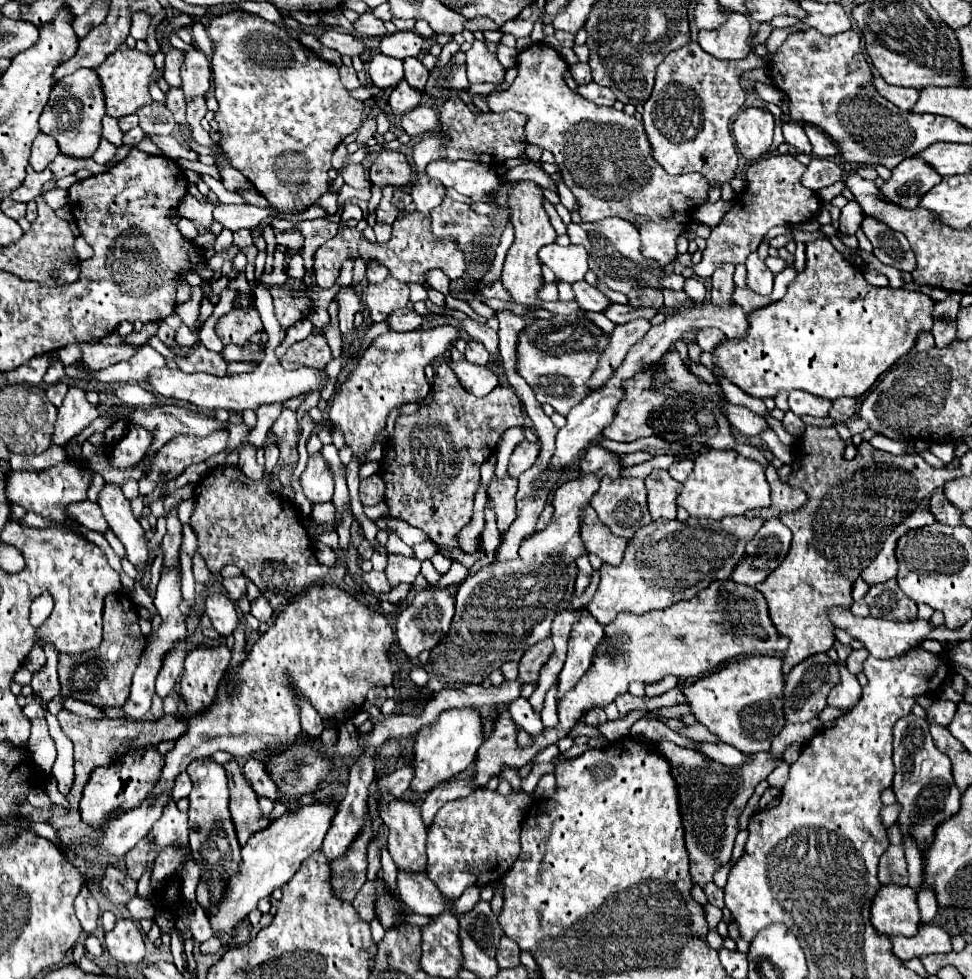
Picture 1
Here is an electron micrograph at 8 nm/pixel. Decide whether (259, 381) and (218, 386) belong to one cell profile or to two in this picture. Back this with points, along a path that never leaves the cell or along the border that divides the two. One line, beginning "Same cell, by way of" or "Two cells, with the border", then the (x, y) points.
Same cell, by way of (238, 387)

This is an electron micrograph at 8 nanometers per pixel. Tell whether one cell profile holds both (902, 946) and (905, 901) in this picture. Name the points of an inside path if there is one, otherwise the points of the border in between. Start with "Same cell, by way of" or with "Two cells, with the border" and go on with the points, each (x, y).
Two cells, with the border (891, 938), (896, 936), (913, 937), (913, 935), (917, 934), (920, 924), (922, 924)

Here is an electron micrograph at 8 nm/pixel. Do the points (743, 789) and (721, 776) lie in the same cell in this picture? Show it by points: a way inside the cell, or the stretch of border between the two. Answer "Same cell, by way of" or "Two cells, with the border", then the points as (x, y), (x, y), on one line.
Same cell, by way of (732, 781)

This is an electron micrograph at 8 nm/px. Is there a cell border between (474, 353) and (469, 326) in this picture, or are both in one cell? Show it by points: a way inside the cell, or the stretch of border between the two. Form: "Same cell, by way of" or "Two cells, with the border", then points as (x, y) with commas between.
Two cells, with the border (468, 339), (480, 341), (481, 343), (483, 343), (485, 349), (490, 353), (490, 356)

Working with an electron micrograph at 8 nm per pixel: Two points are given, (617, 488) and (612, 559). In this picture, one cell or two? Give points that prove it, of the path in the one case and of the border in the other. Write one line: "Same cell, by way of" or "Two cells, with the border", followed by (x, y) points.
Two cells, with the border (590, 506), (597, 512), (598, 518), (607, 527), (609, 527), (609, 529), (615, 535), (618, 535), (622, 538), (627, 538), (629, 540)

